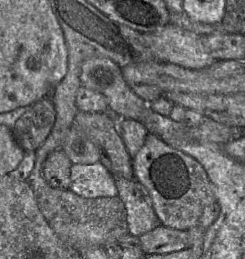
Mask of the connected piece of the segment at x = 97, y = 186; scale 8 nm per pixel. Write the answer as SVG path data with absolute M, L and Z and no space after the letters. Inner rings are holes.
M100 162L91 165L72 164L68 189L88 199L118 195L114 177Z

